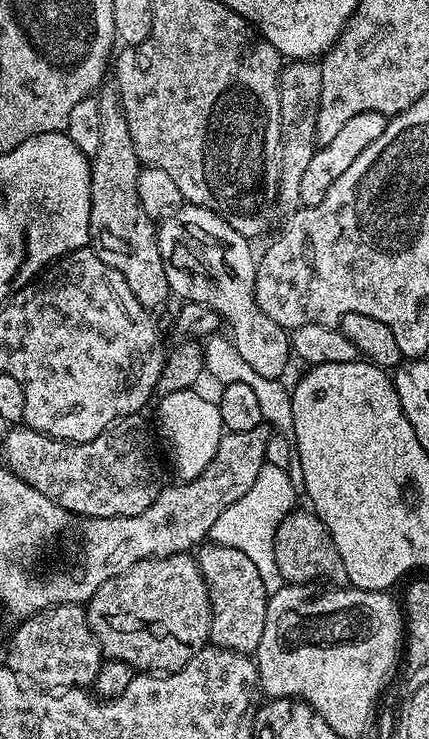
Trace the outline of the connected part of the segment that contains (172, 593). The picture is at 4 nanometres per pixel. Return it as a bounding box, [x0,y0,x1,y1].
[86,554,212,674]

